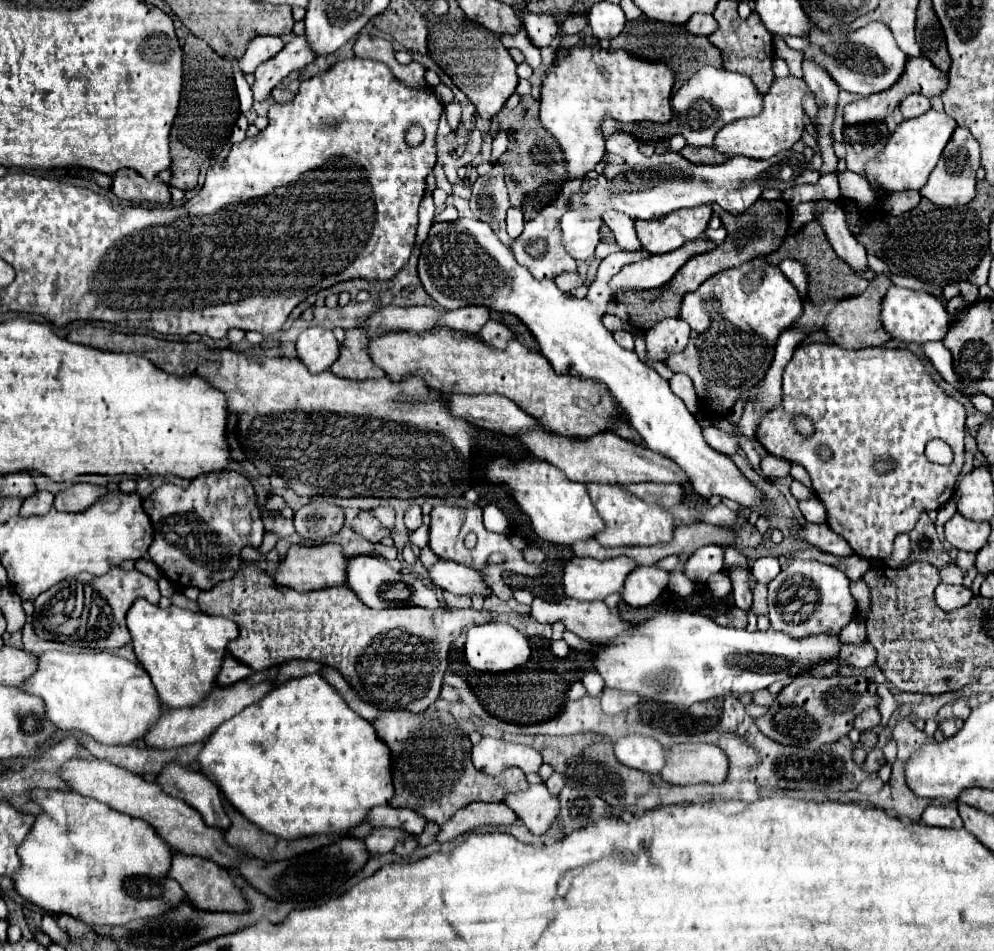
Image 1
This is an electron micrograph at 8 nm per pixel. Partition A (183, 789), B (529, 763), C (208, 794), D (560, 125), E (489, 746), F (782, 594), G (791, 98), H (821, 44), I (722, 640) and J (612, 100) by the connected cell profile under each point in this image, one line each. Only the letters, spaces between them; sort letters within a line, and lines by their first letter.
A C
B E
D J
F
G
H
I

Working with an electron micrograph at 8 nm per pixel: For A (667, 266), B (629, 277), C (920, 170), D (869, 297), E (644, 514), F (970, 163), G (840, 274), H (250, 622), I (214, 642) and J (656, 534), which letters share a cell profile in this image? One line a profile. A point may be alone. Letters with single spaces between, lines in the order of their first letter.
A B
C
D
E J
F
G
H
I

